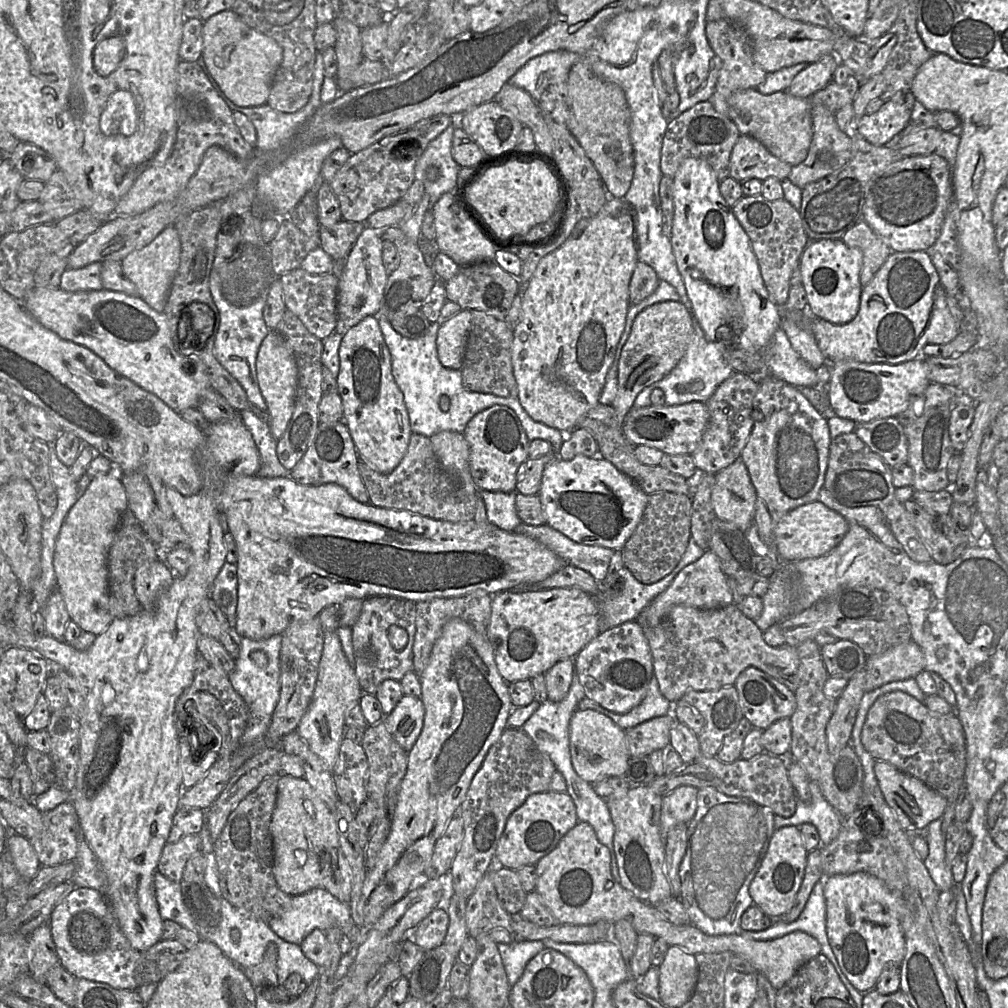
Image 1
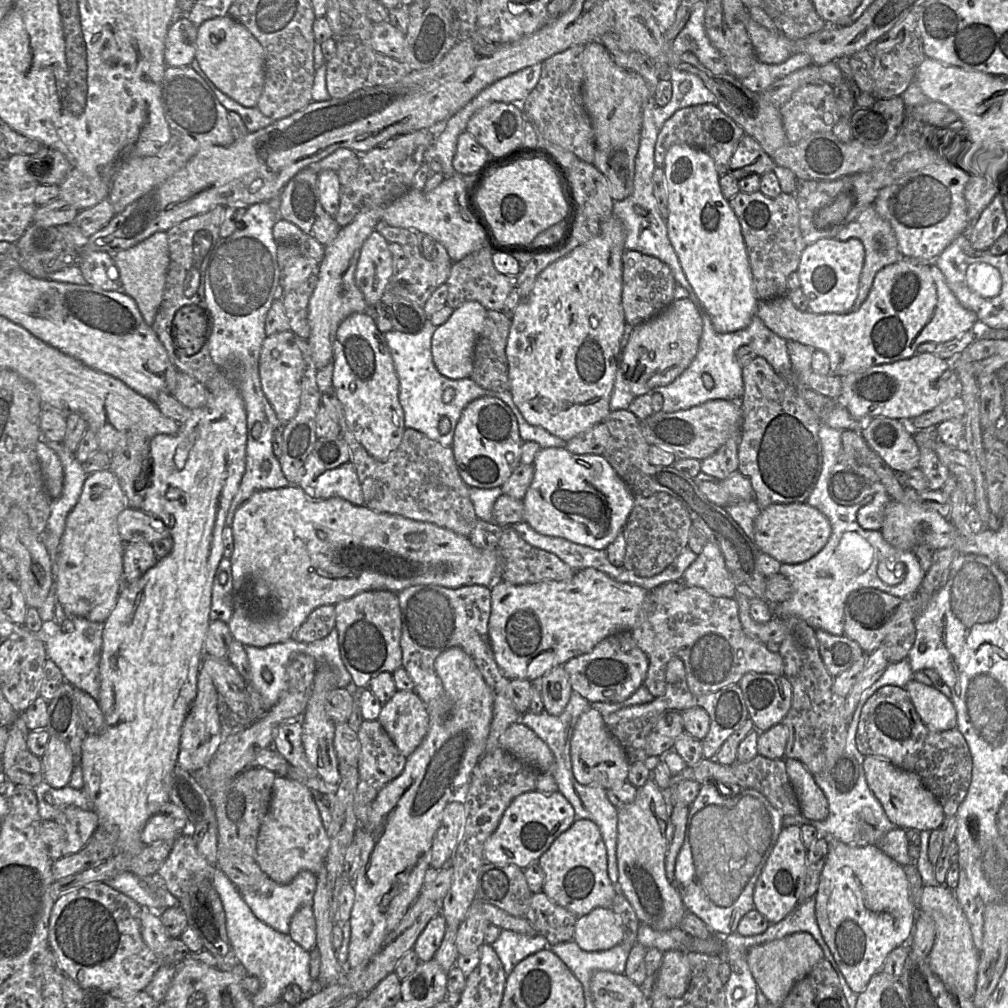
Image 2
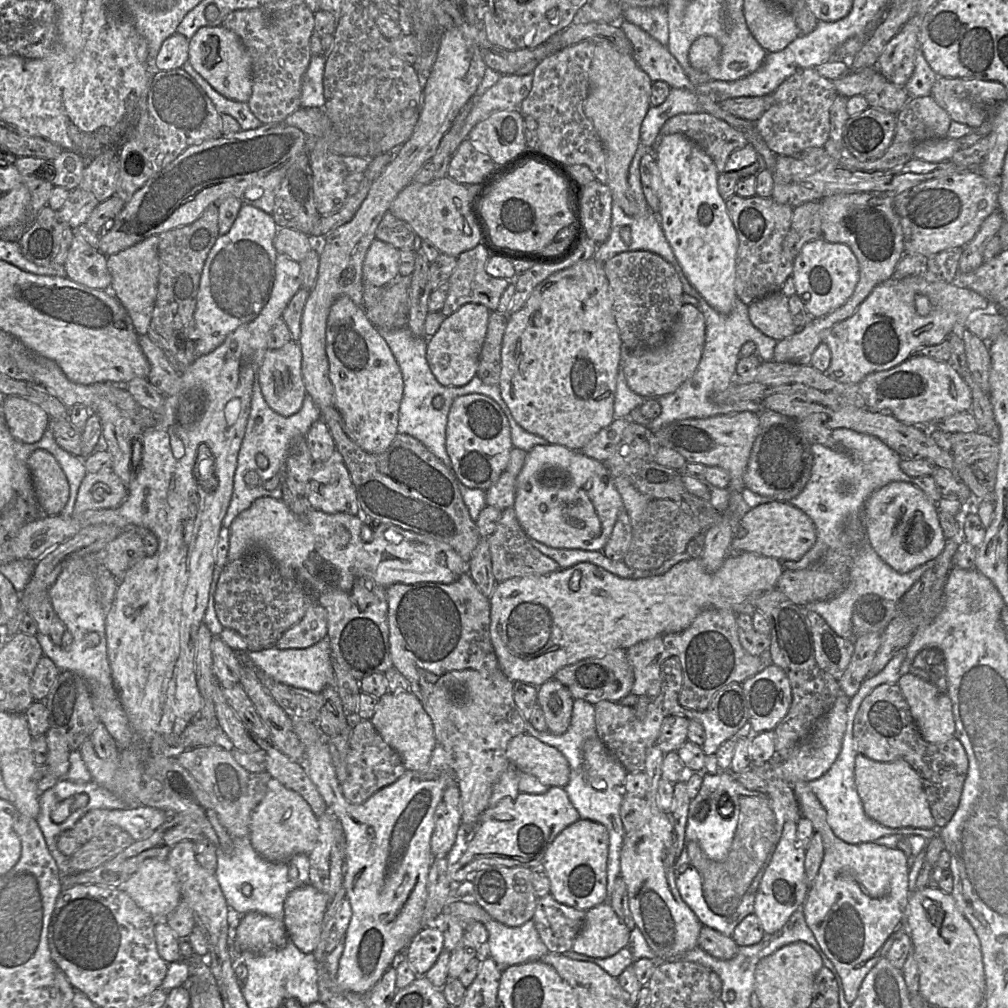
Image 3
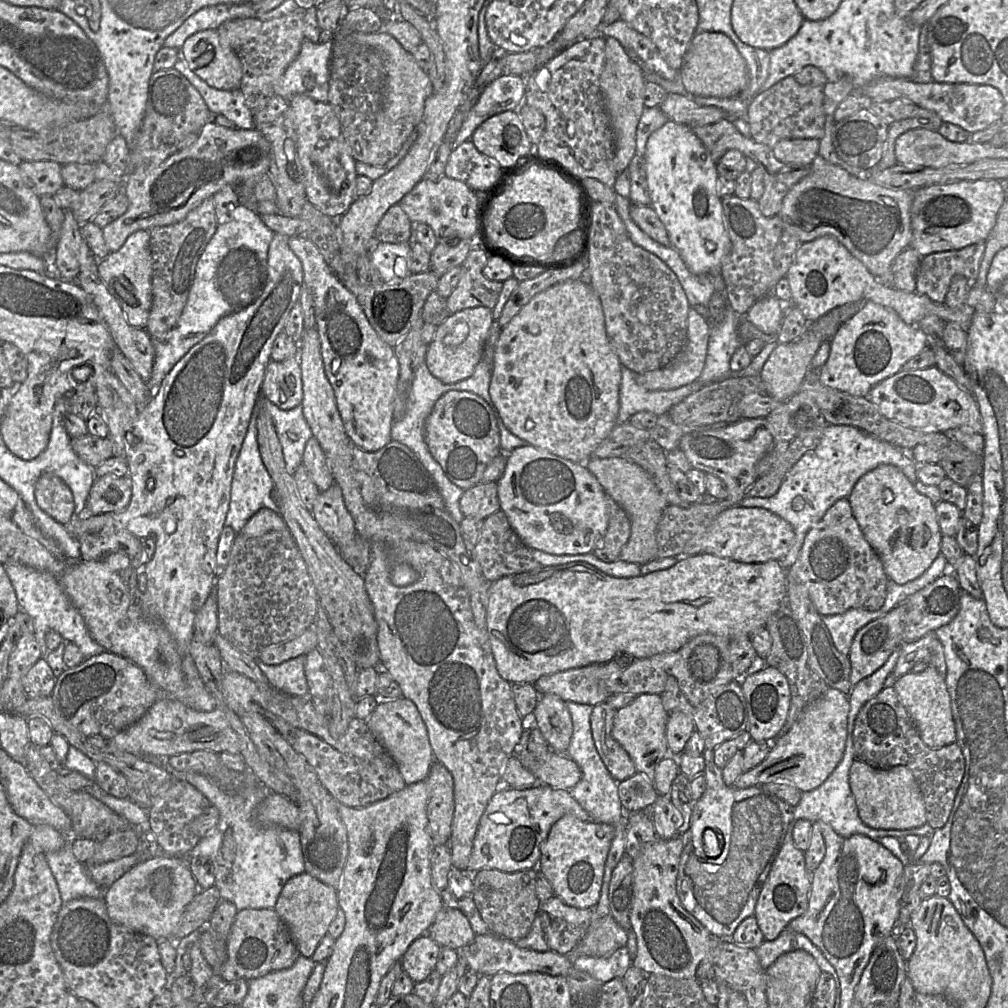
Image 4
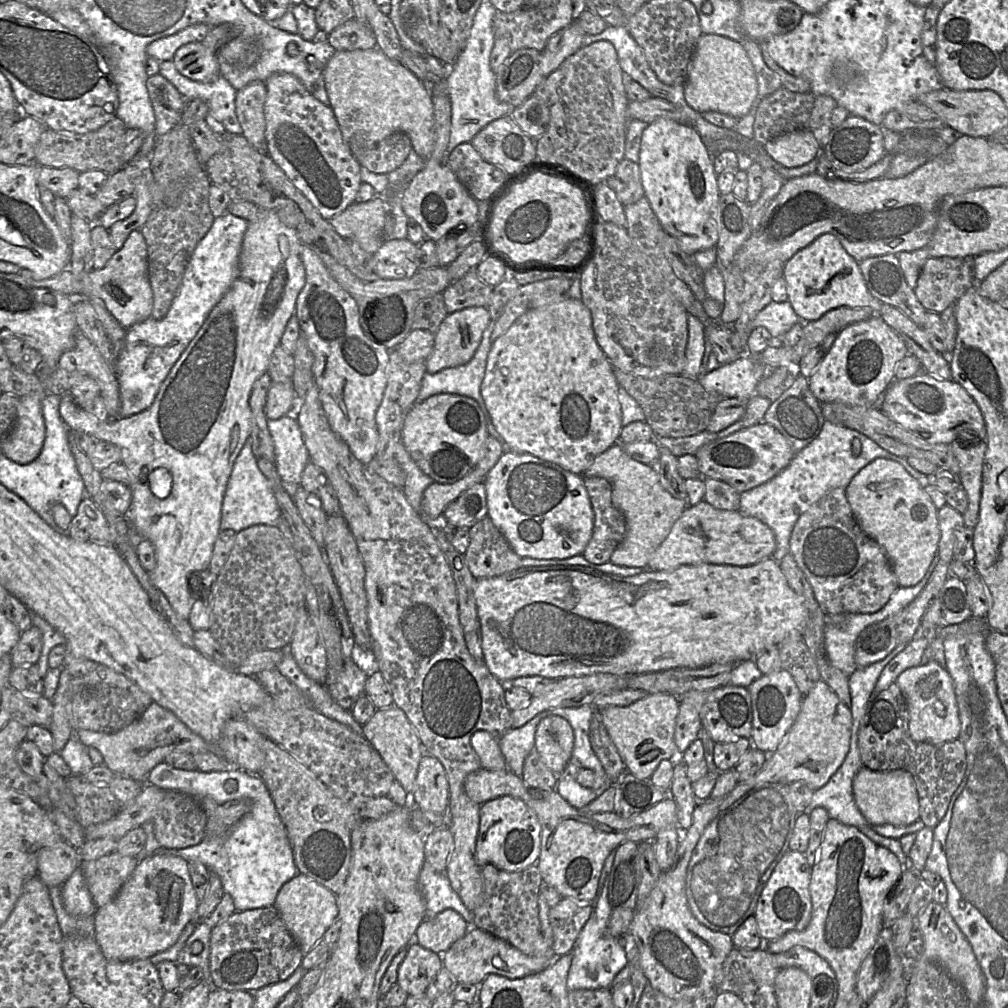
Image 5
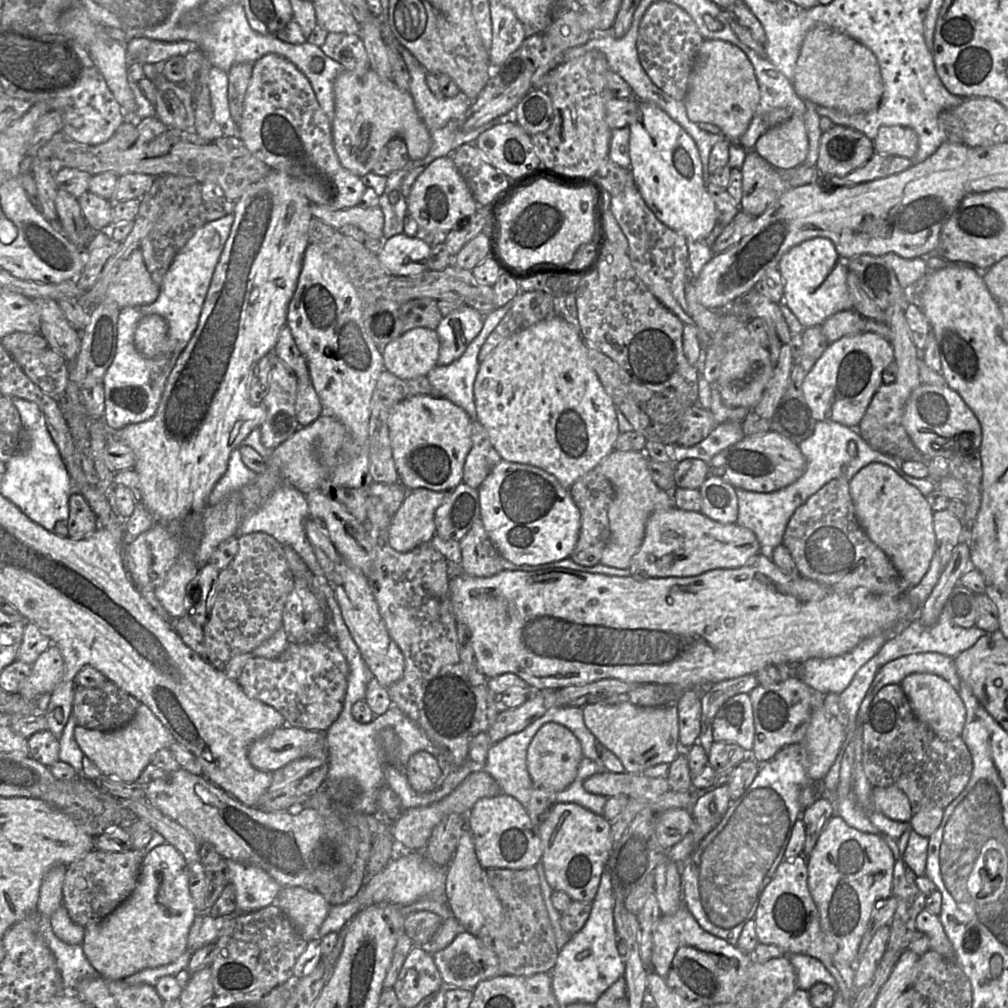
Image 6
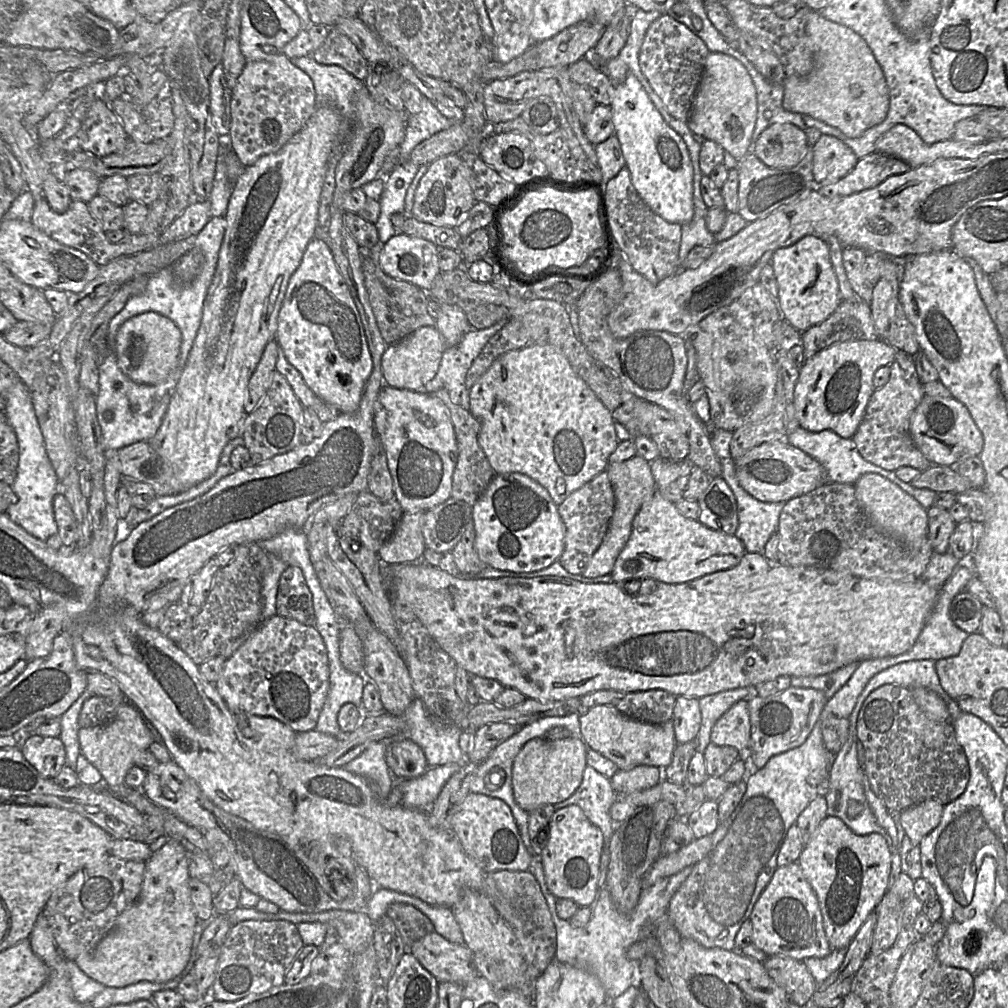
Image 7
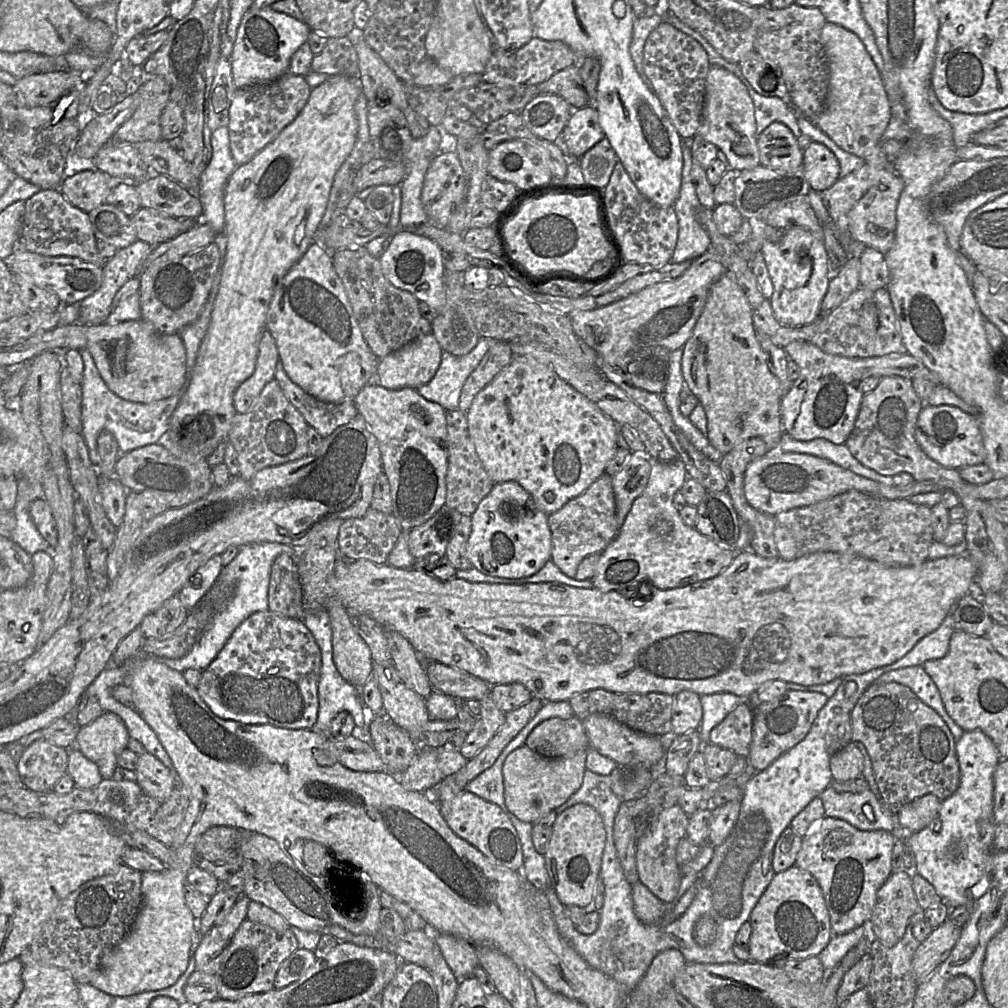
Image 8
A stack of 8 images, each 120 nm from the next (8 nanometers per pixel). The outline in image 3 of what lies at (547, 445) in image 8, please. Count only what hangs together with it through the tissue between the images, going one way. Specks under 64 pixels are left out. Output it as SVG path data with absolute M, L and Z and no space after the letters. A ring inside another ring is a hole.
M594 258L584 260L550 275L538 284L524 306L516 313L508 316L501 346L501 373L498 387L514 420L525 431L542 437L548 444L561 445L573 451L581 451L601 429L610 425L614 420L616 378L620 364L622 341L613 314L613 302L603 263Z

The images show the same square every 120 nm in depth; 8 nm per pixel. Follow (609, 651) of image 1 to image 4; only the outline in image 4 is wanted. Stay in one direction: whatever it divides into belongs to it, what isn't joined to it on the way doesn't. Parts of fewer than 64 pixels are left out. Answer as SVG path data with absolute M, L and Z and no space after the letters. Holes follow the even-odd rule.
M591 664L544 675L533 685L539 695L555 694L565 702L595 706L612 695L606 687L604 664Z

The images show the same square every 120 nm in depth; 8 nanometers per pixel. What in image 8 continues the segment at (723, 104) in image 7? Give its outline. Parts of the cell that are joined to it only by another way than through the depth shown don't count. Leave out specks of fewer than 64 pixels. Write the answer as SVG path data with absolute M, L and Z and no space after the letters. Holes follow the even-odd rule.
M719 66L709 68L701 122L696 134L725 154L727 168L742 171L760 165L753 101L742 81Z

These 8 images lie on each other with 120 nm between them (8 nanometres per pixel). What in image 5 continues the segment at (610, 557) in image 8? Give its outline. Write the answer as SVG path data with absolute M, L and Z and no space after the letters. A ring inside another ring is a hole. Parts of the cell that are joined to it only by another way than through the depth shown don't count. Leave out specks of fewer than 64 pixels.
M703 500L686 508L669 535L651 555L647 569L671 571L682 565L700 563L748 566L771 558L775 548L774 532L761 520L744 516L739 511L714 508Z

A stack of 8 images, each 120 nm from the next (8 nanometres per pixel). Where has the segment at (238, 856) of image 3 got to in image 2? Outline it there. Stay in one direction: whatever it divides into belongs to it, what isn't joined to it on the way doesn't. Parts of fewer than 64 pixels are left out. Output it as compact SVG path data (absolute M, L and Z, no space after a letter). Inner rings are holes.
M300 871L288 884L278 884L271 893L241 891L242 897L253 914L276 931L289 934L294 913L303 906L313 906L316 875Z

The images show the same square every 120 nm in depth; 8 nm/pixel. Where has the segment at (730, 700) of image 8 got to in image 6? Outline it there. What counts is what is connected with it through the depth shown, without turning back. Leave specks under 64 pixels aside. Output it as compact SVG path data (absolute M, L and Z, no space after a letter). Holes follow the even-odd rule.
M747 674L741 677L724 680L704 692L700 696L701 732L697 743L699 743L707 756L710 753L713 740L713 722L721 706L731 697L750 692L759 685L756 674Z

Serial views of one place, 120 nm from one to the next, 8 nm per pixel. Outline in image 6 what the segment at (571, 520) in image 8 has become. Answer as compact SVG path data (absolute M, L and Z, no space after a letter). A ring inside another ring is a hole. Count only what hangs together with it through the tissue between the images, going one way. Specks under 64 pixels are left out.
M596 466L578 479L569 488L569 491L581 513L579 537L569 558L581 566L598 565L611 534L608 512L615 497L615 488L611 481L598 471Z

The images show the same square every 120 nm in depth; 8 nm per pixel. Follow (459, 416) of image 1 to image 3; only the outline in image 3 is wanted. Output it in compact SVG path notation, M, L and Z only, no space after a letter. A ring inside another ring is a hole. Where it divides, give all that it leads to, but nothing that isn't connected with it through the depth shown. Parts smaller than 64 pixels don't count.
M408 328L378 329L378 331L387 342L402 373L403 396L399 407L398 434L407 434L420 441L447 467L450 467L450 459L445 447L448 413L454 399L467 394L478 393L486 395L500 406L510 425L513 448L527 452L534 446L548 444L542 437L525 431L517 424L503 400L498 386L483 383L477 375L469 383L461 387L446 387L439 384L432 374L426 359L428 338L416 337Z

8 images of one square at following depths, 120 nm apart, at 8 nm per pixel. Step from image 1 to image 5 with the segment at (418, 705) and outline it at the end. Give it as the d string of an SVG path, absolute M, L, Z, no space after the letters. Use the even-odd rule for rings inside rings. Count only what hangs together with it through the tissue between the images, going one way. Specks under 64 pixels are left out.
M395 705L376 709L373 716L362 726L362 733L379 753L403 789L411 795L415 785L419 762L425 751L406 714Z

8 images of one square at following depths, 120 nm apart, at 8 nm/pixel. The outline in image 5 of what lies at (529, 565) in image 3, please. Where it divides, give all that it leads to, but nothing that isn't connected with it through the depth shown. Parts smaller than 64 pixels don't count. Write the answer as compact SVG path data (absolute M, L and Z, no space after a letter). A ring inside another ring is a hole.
M488 516L469 529L469 538L470 544L465 553L465 559L476 579L501 576L522 567L522 557L513 550L508 540Z

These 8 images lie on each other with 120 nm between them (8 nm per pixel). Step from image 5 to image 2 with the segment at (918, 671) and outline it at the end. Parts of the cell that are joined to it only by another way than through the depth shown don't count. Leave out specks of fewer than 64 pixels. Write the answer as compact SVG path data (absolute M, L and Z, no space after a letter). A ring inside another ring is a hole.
M912 679L905 689L928 728L933 731L946 731L957 727L957 713L952 700L934 686Z

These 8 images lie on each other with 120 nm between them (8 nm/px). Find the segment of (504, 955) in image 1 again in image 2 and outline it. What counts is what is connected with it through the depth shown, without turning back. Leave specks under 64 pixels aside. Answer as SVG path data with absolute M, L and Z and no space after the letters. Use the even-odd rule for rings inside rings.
M501 929L491 946L503 965L506 977L520 961L549 947L547 940L539 934L529 937L505 929Z

